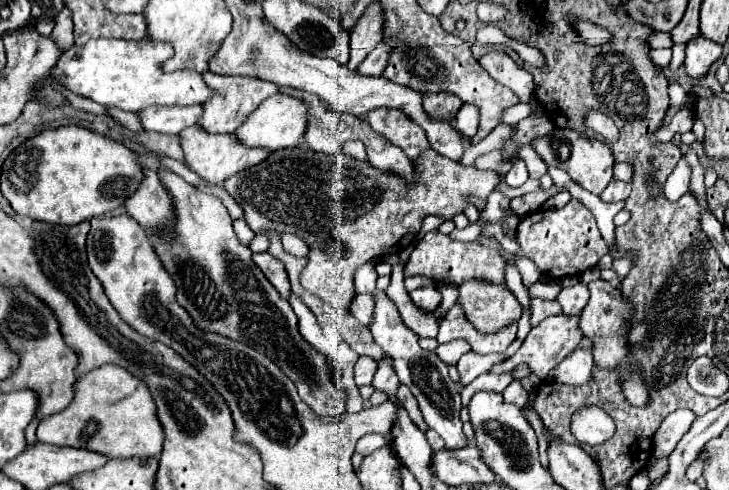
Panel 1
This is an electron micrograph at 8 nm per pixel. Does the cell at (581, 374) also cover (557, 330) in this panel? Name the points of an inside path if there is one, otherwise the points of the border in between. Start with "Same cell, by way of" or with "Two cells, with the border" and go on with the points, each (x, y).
Two cells, with the border (541, 379), (547, 376), (551, 369), (559, 365), (567, 355), (573, 353), (581, 344), (584, 336)

